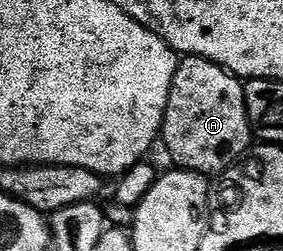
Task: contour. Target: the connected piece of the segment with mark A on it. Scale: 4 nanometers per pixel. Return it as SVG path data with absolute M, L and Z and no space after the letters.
M185 56L177 65L171 86L163 125L163 144L164 140L166 150L177 163L174 165L182 169L221 174L234 167L250 151L251 129L245 109L245 84L210 60Z

